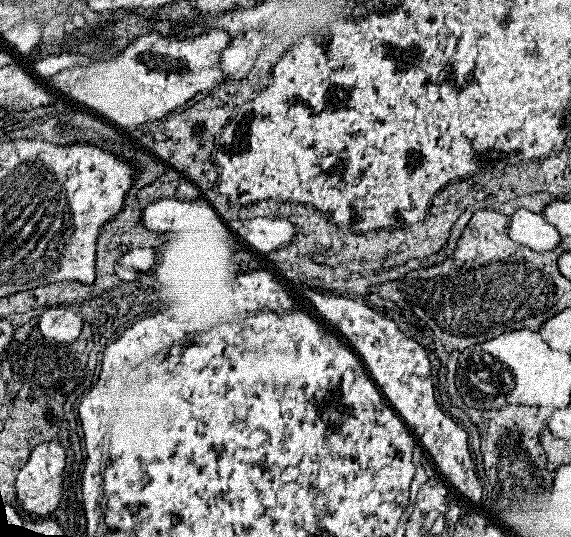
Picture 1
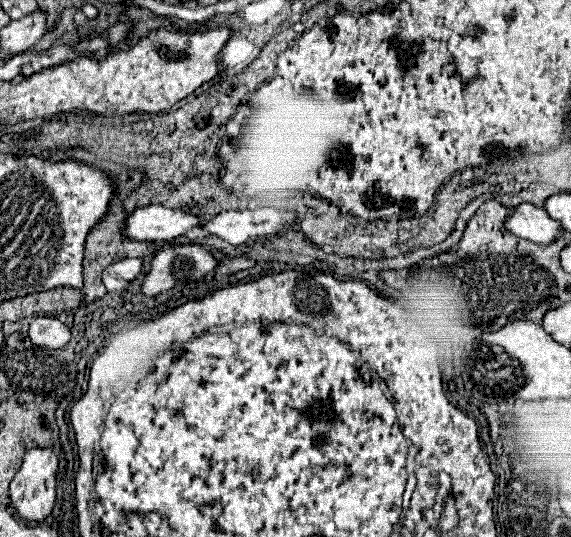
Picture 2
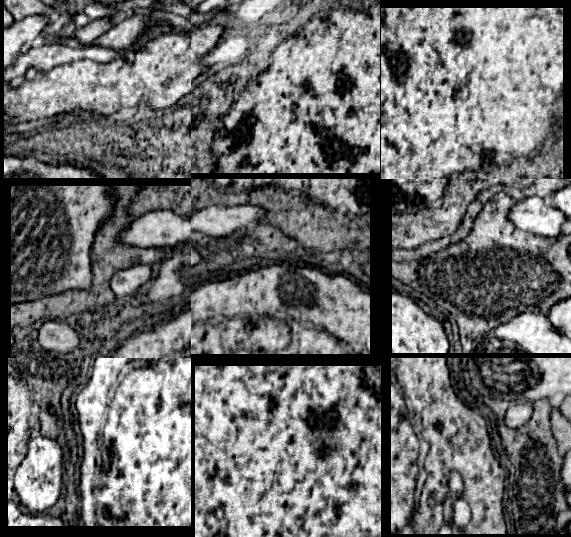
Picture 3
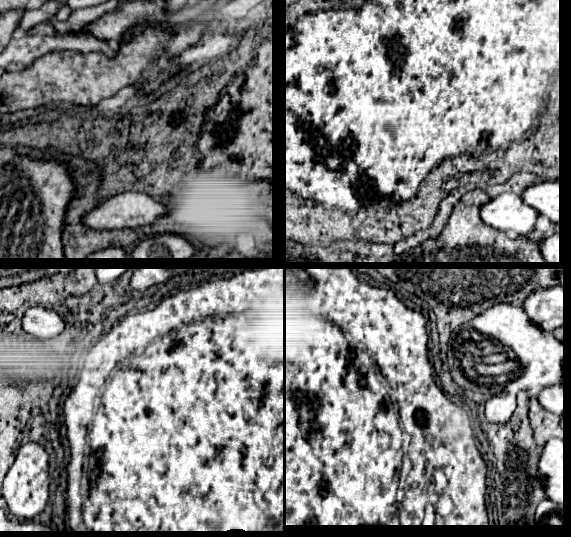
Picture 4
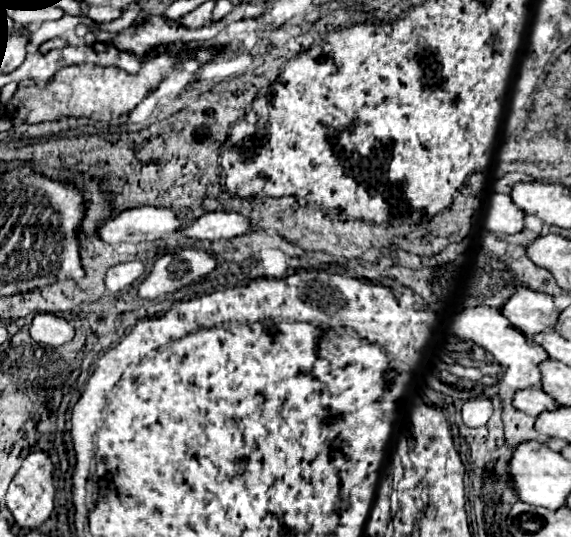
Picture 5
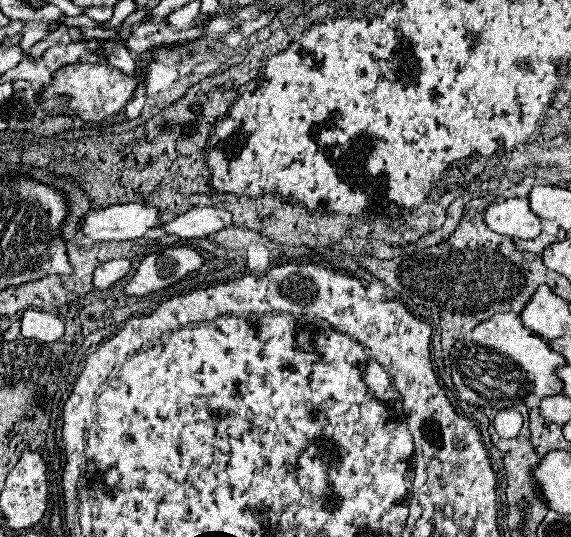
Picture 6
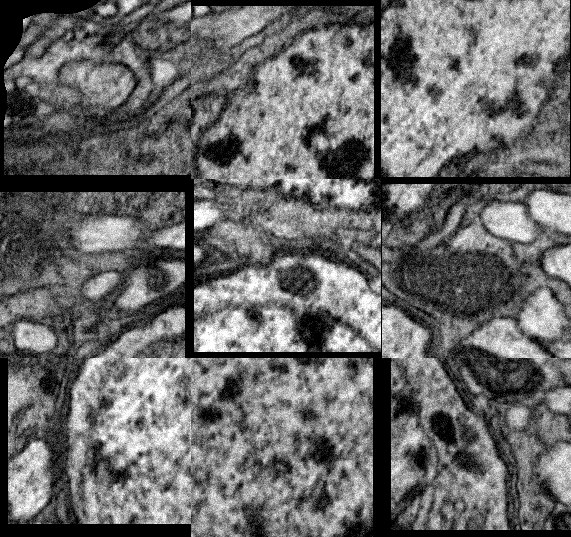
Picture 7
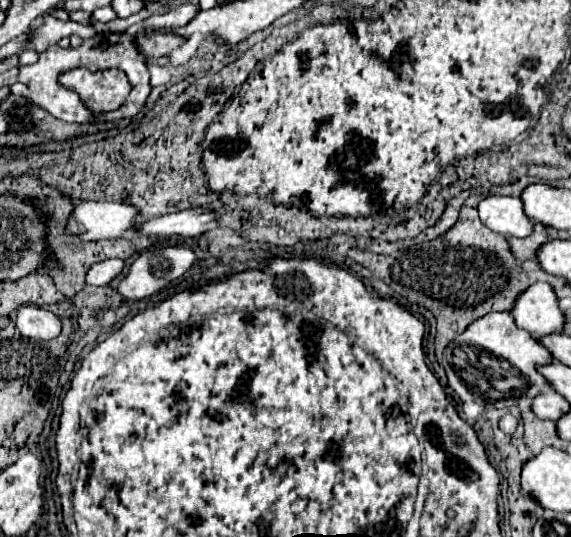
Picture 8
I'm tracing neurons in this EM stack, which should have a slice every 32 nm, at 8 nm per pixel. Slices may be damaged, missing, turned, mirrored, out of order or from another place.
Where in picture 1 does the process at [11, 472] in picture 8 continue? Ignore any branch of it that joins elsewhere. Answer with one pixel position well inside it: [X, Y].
[39, 485]

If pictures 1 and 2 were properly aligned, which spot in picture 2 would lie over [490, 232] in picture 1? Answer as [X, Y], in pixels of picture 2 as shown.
[496, 226]

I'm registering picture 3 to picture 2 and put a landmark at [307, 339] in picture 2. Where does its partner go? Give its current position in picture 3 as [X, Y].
[295, 334]

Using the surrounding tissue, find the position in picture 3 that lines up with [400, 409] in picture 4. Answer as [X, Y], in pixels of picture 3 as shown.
[418, 417]

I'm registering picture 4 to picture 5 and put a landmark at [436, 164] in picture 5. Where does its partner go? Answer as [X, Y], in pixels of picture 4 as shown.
[404, 151]

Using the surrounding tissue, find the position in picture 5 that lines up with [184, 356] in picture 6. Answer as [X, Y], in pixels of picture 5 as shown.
[193, 359]

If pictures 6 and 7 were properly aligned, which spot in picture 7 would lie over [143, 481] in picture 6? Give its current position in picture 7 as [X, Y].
[150, 467]

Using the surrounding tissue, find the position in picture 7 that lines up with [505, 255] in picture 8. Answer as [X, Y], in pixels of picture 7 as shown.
[506, 260]

